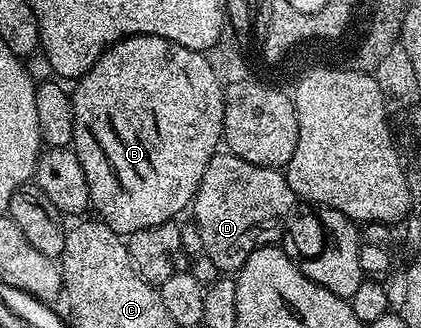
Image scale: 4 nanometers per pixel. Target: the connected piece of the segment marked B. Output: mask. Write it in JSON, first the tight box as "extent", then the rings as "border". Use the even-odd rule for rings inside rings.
{"extent":[71,35,224,237],"border":[[[132,35],[129,39],[120,39],[114,46],[106,48],[89,71],[80,76],[75,84],[76,91],[71,92],[74,109],[74,137],[71,148],[82,165],[82,173],[86,173],[91,210],[96,210],[102,222],[120,236],[127,237],[138,229],[150,229],[154,225],[173,222],[179,211],[189,210],[202,181],[202,173],[206,173],[206,165],[210,165],[212,156],[217,154],[224,138],[224,87],[220,80],[221,76],[211,67],[211,61],[205,52],[186,49],[186,45],[178,45],[166,37],[157,35]]]}

